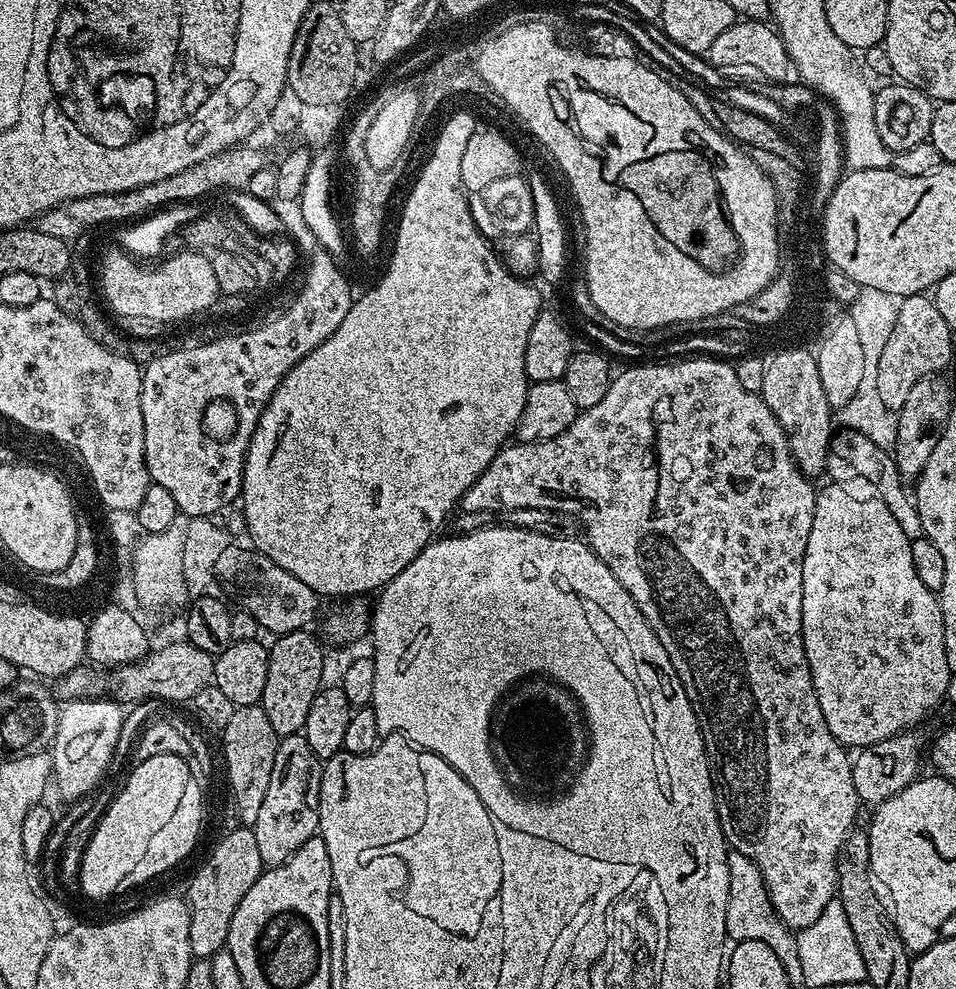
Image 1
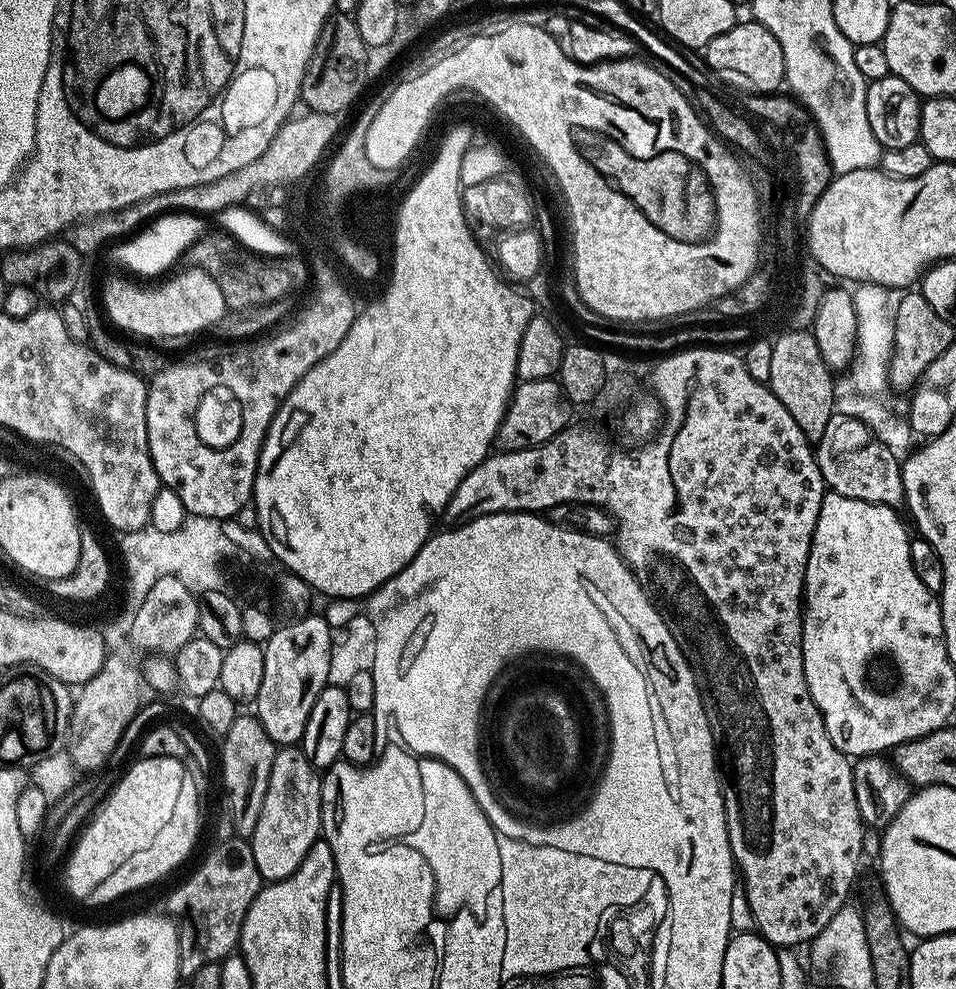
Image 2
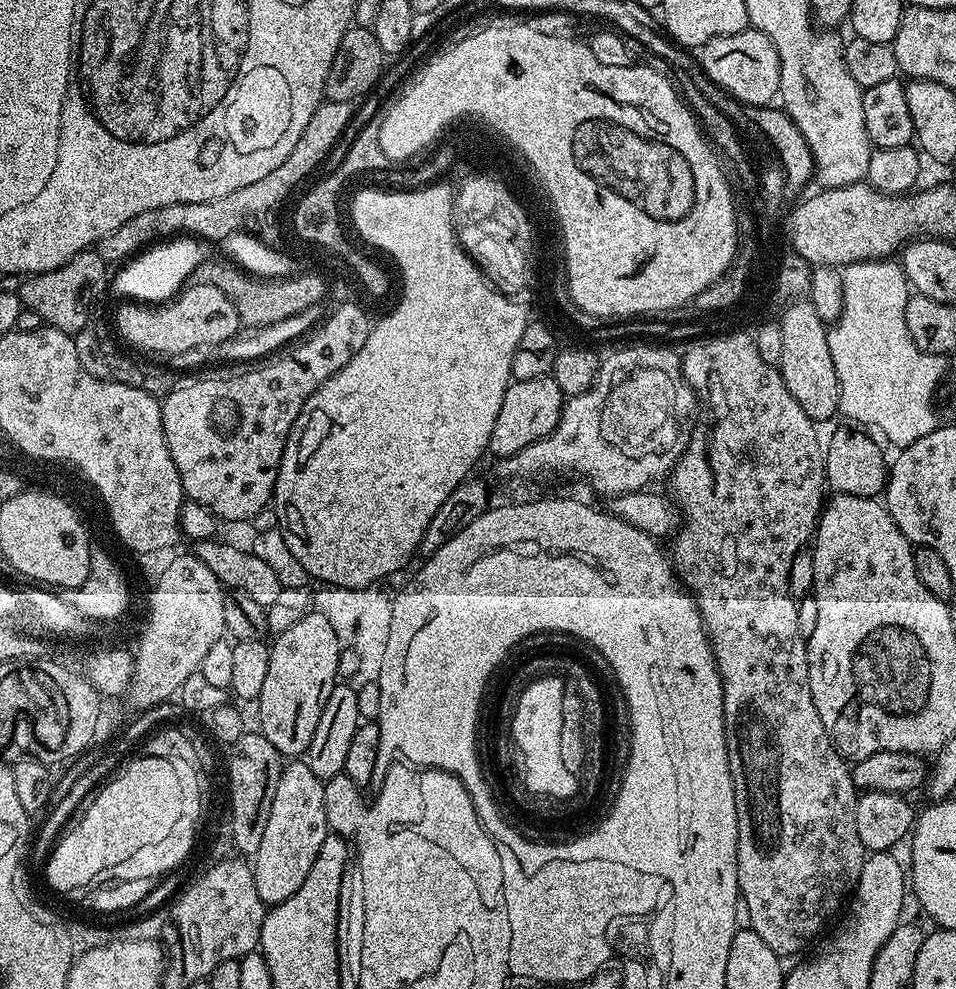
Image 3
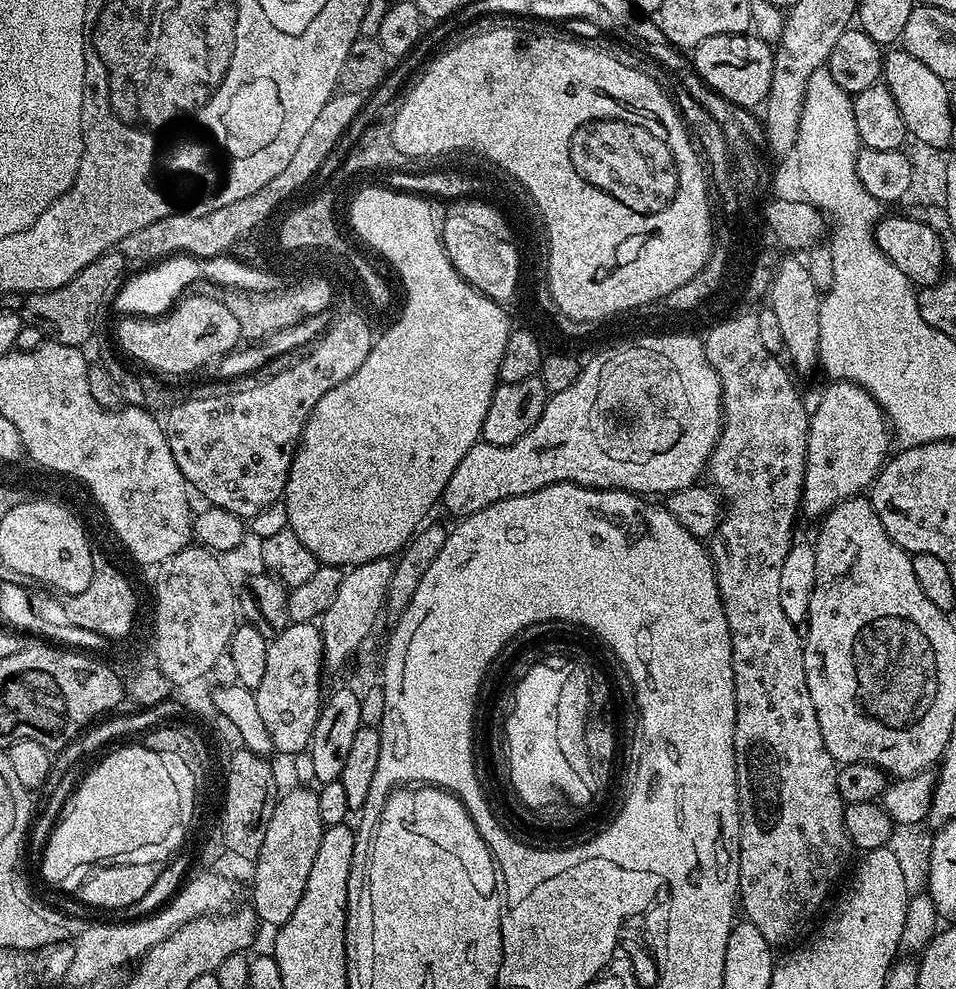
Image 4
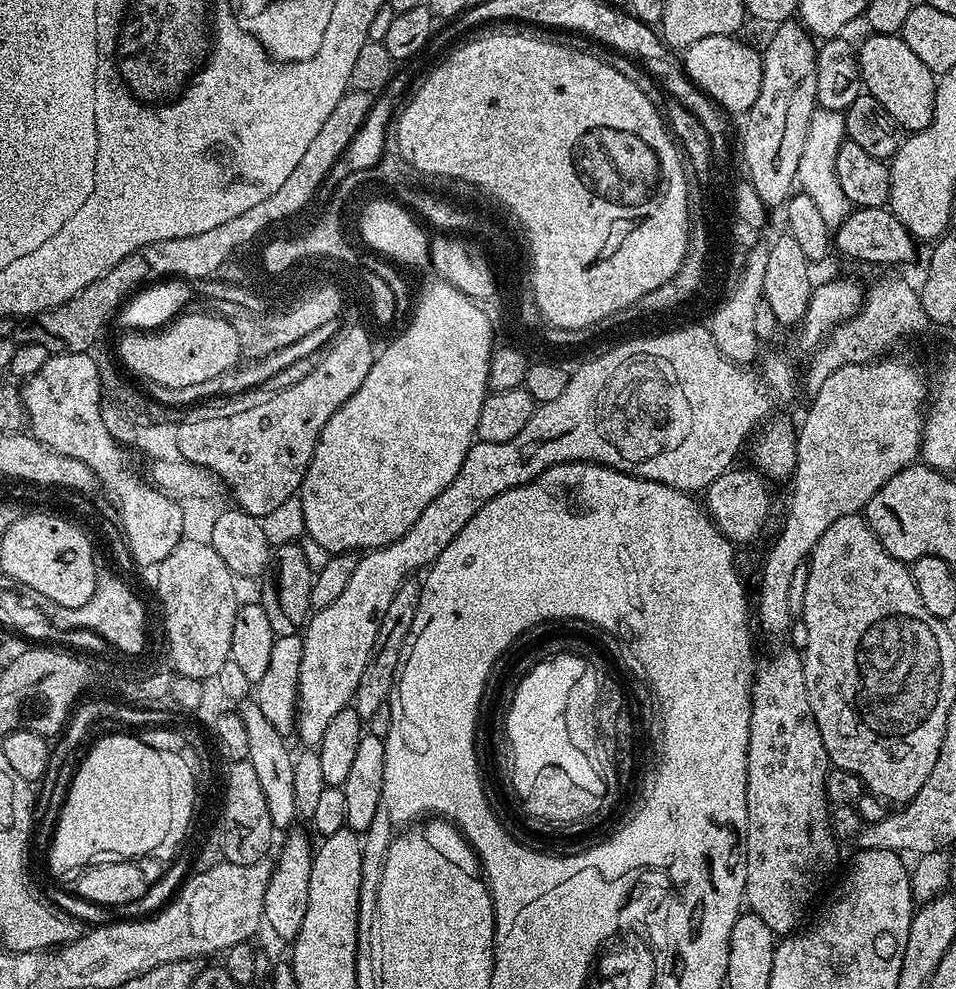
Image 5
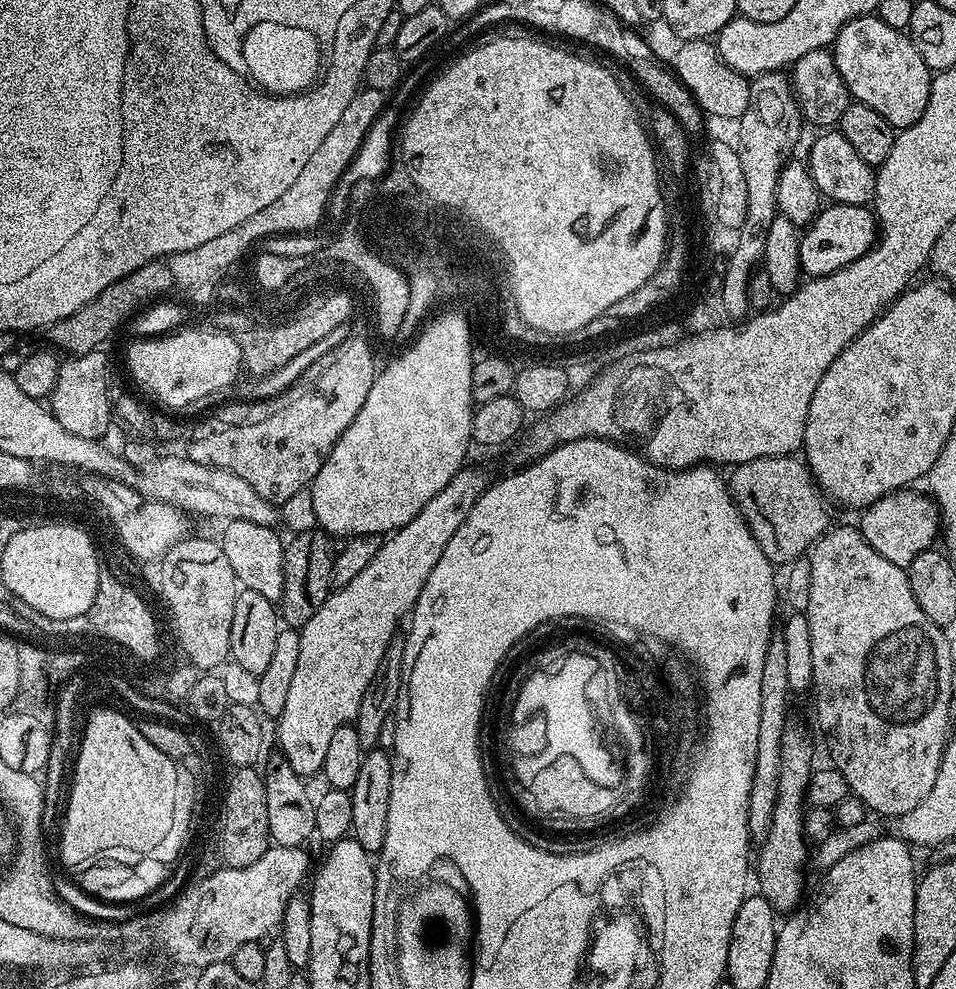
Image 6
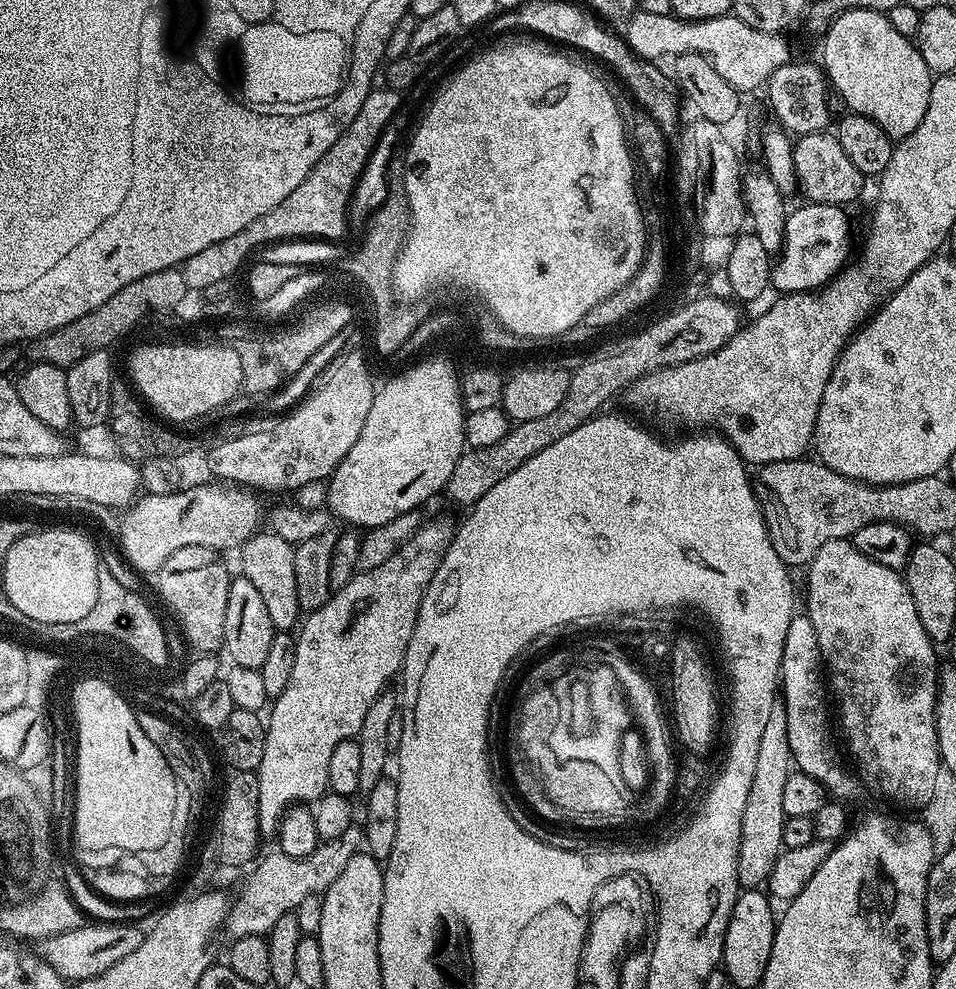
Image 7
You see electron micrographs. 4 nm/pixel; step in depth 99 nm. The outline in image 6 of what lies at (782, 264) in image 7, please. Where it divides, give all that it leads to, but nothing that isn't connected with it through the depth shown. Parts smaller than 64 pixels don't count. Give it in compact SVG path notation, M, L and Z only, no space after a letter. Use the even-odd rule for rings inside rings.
M833 204L821 207L820 213L817 214L812 223L803 229L800 238L800 266L805 277L825 276L834 270L842 270L854 258L862 258L875 246L878 239L878 225L876 222L875 211L871 207L862 204Z

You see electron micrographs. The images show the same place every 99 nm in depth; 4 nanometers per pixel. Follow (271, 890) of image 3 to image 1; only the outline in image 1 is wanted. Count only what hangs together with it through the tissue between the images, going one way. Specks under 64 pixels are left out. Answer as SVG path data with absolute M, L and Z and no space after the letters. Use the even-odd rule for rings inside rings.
M302 734L285 736L276 745L274 770L270 770L270 786L258 809L258 822L251 825L265 866L284 864L320 826L320 773L322 761L310 750L310 742Z

